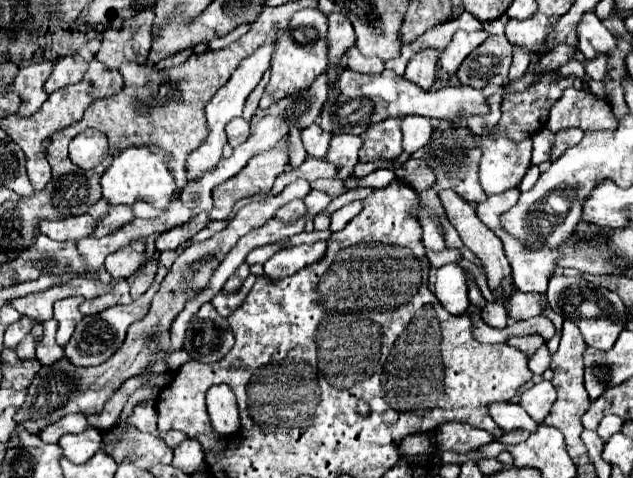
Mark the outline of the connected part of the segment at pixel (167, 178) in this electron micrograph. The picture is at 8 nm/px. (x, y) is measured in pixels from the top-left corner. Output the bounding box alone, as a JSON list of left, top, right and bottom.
[100,148,176,208]

